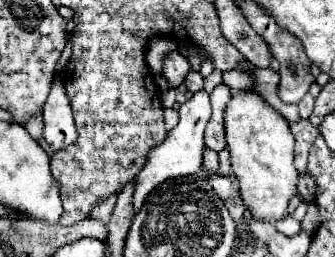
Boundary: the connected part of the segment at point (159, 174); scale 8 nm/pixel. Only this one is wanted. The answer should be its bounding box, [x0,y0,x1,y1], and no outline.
[133,89,211,211]

